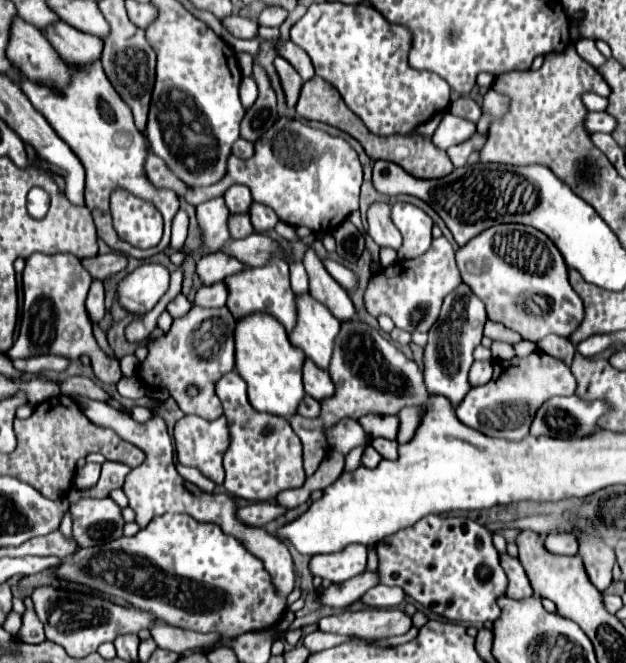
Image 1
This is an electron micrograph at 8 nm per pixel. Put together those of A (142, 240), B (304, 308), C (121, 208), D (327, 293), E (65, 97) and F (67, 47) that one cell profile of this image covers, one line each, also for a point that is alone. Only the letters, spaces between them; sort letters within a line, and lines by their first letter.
A C
B
D
E
F

